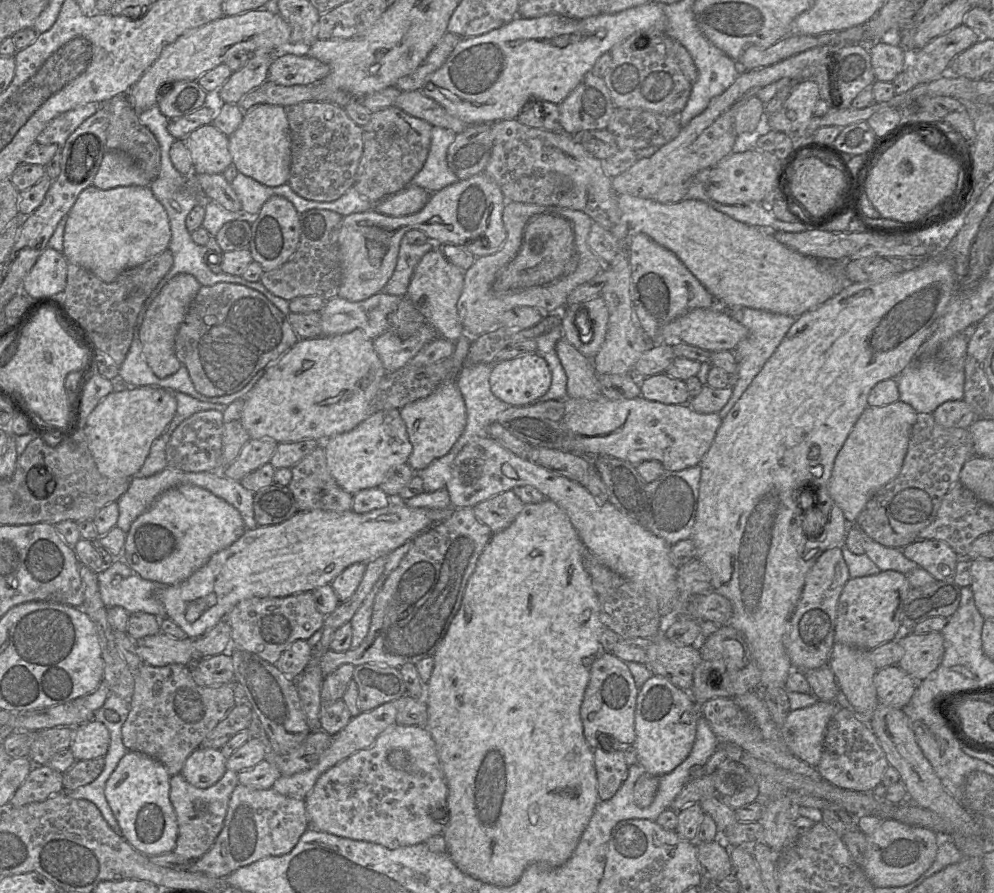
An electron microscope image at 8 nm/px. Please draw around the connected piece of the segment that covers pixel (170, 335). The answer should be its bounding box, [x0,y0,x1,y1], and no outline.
[139,273,202,379]

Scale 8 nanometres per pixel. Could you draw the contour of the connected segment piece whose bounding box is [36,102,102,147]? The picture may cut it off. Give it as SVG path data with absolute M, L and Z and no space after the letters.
M90 102L69 110L52 119L37 137L42 145L56 144L62 147L68 137L89 117L101 108L101 103Z

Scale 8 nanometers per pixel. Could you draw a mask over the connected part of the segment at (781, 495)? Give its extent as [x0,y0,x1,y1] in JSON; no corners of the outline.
[690,257,955,689]

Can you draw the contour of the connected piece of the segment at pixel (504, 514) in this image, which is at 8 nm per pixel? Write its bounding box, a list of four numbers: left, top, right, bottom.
[472,490,524,534]

